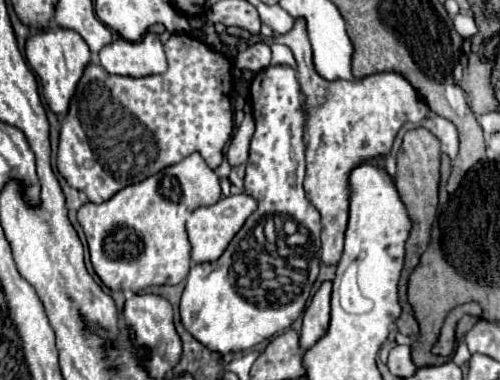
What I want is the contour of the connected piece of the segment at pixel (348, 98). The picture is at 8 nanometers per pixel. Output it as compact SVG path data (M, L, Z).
M297 18L293 28L273 42L287 44L297 60L297 78L307 112L305 142L309 142L305 194L321 214L321 260L323 264L337 266L343 254L343 236L347 230L351 198L349 176L353 168L363 162L387 156L399 128L405 122L421 122L431 112L427 104L417 96L413 86L395 72L373 74L361 80L325 82L313 70L313 56L303 18Z

